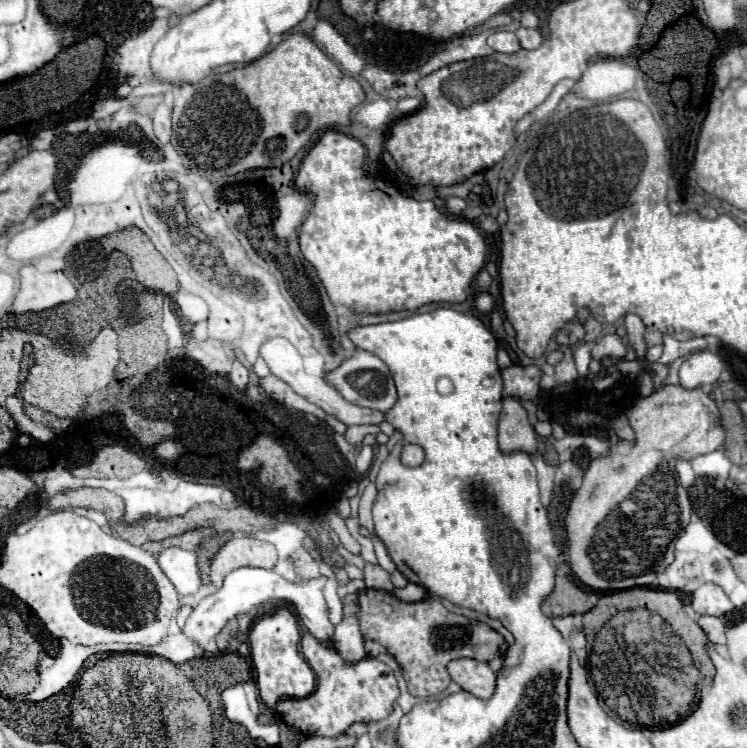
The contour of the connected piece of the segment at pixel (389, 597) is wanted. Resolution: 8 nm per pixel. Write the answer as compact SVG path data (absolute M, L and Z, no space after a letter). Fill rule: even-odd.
M361 590L359 592L359 622L365 638L375 640L387 648L389 654L401 664L403 678L407 680L409 694L427 698L437 696L449 686L447 664L455 658L473 658L489 662L499 654L503 636L489 628L489 624L471 620L449 612L437 598L423 602L401 602L389 592Z

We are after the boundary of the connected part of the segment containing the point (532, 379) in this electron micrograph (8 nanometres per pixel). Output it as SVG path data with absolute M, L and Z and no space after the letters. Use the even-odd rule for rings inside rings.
M513 364L505 370L501 370L505 388L503 396L515 396L519 400L533 400L539 394L539 382L543 376L543 370L539 366L519 366Z

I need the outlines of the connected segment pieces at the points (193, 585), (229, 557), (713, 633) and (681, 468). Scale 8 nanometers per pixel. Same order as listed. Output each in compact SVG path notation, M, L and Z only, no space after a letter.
M163 548L155 554L161 570L173 582L179 594L195 594L201 586L197 570L197 554L183 548Z
M235 536L227 544L219 548L219 552L211 560L211 582L219 588L223 578L241 566L257 566L257 568L273 568L277 562L277 552L273 544L249 538Z
M700 614L699 626L703 628L703 632L707 634L709 642L715 642L715 644L725 644L725 626L719 618L713 618L713 616L705 616L709 614Z
M677 462L675 470L677 470L677 474L679 474L679 478L681 478L681 484L683 484L685 488L689 488L689 486L695 482L695 472L693 472L693 468L691 468L689 462Z

